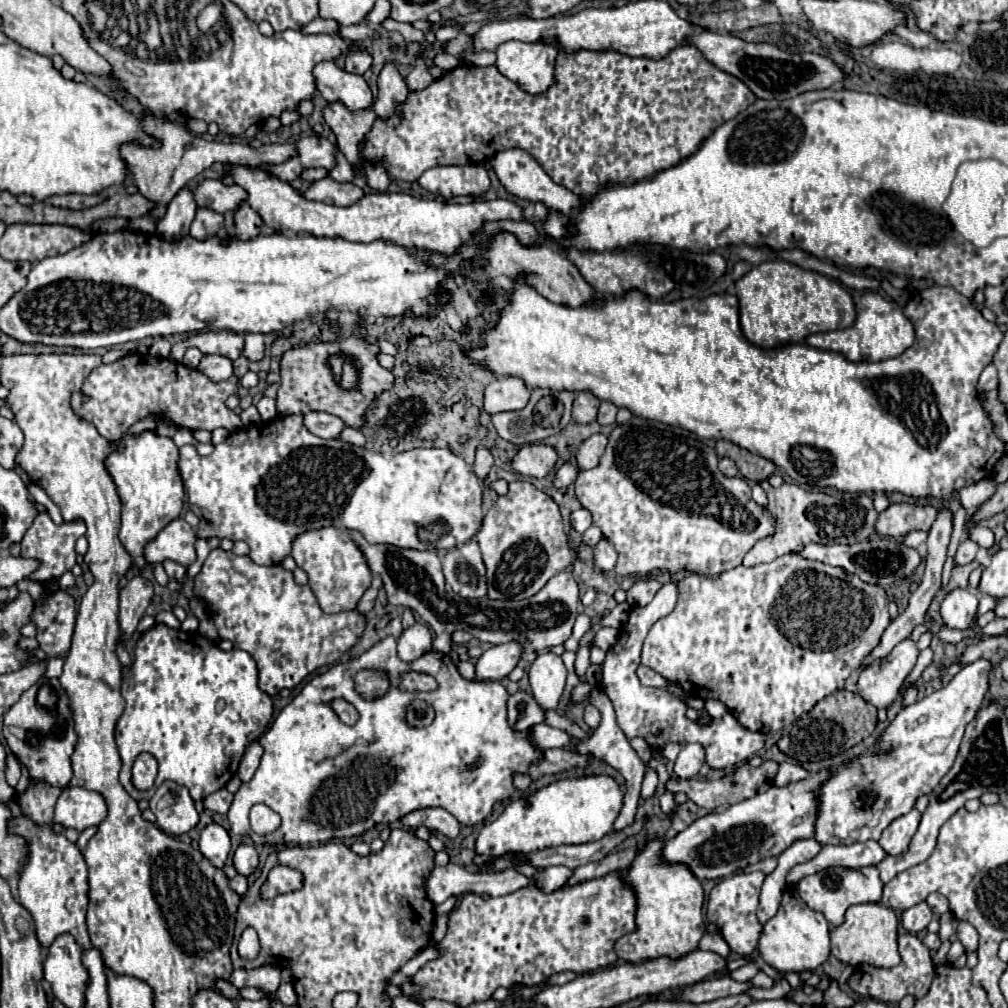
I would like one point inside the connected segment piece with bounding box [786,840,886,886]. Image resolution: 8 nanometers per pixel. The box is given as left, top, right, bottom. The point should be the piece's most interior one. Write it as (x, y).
(866, 853)

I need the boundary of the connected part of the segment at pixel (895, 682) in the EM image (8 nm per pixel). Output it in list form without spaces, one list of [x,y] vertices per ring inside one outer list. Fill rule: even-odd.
[[[902,640],[886,658],[876,660],[870,668],[860,670],[858,694],[878,710],[888,708],[896,698],[902,682],[912,672],[918,658],[916,642]]]

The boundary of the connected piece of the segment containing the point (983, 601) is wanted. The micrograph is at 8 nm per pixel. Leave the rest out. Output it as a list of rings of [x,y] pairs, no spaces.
[[[984,594],[984,596],[980,598],[980,606],[978,606],[978,612],[976,612],[974,620],[972,620],[972,626],[976,626],[976,620],[978,620],[978,618],[980,618],[984,612],[988,612],[988,610],[994,610],[994,606],[996,606],[996,600],[994,600],[992,596]]]

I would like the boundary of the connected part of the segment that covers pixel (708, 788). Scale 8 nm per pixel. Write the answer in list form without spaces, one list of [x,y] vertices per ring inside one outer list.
[[[766,760],[762,766],[758,768],[752,768],[748,764],[740,766],[734,774],[728,774],[724,778],[718,778],[718,780],[682,780],[682,778],[670,778],[666,782],[666,790],[676,794],[676,792],[684,792],[688,796],[688,800],[696,802],[698,806],[704,806],[708,810],[714,810],[714,808],[722,808],[722,806],[730,806],[730,804],[736,804],[740,800],[746,800],[746,798],[752,798],[760,792],[766,792],[770,786],[772,786],[772,780],[776,776],[776,768],[778,764],[772,762],[772,760]]]

